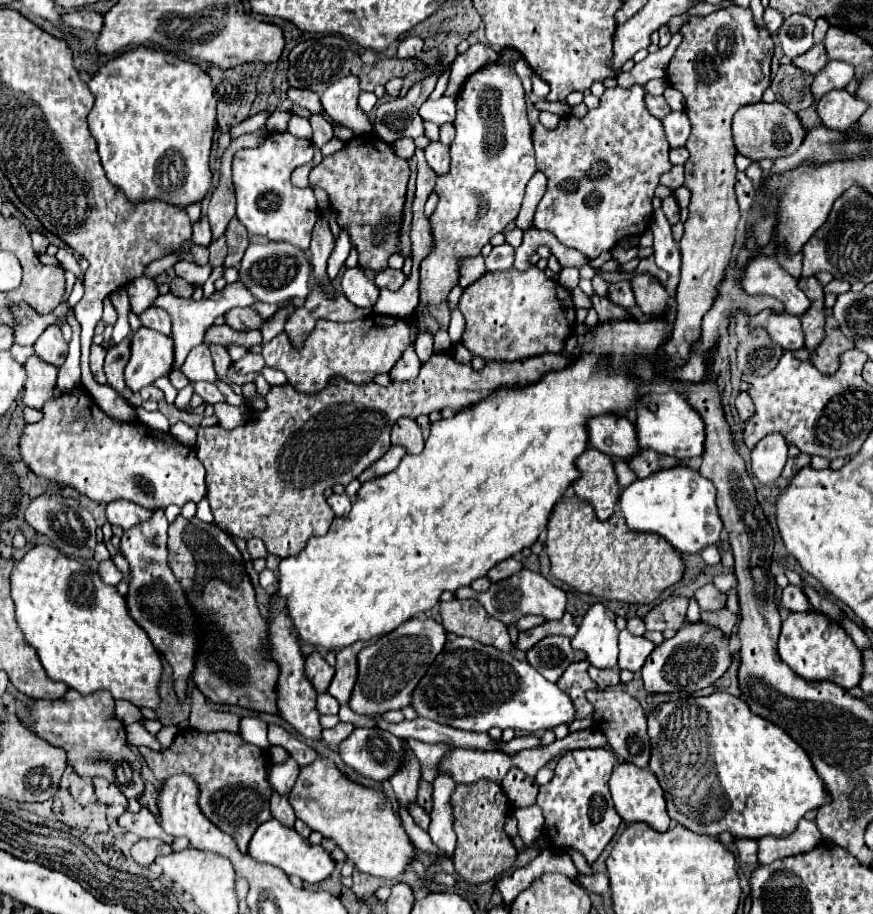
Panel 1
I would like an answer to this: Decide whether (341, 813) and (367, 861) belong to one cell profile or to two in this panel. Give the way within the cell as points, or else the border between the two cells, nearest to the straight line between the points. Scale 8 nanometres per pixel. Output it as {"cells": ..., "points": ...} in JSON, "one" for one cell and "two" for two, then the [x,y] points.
{"cells":"one","points":[[356,840]]}

